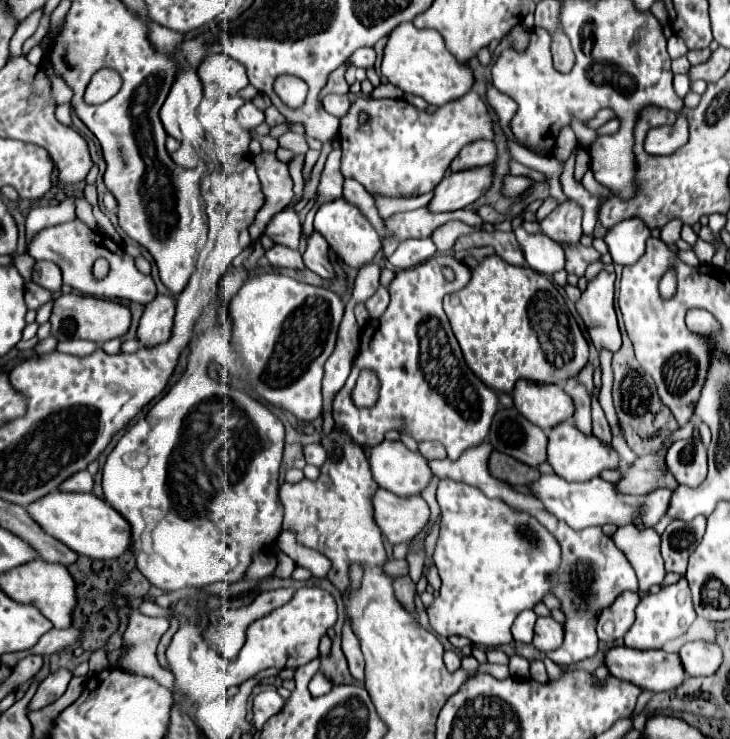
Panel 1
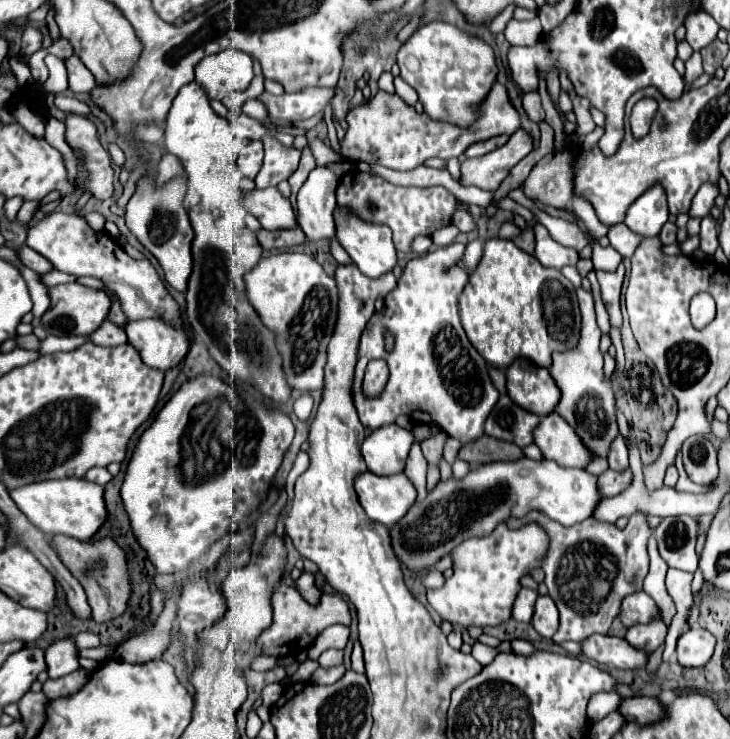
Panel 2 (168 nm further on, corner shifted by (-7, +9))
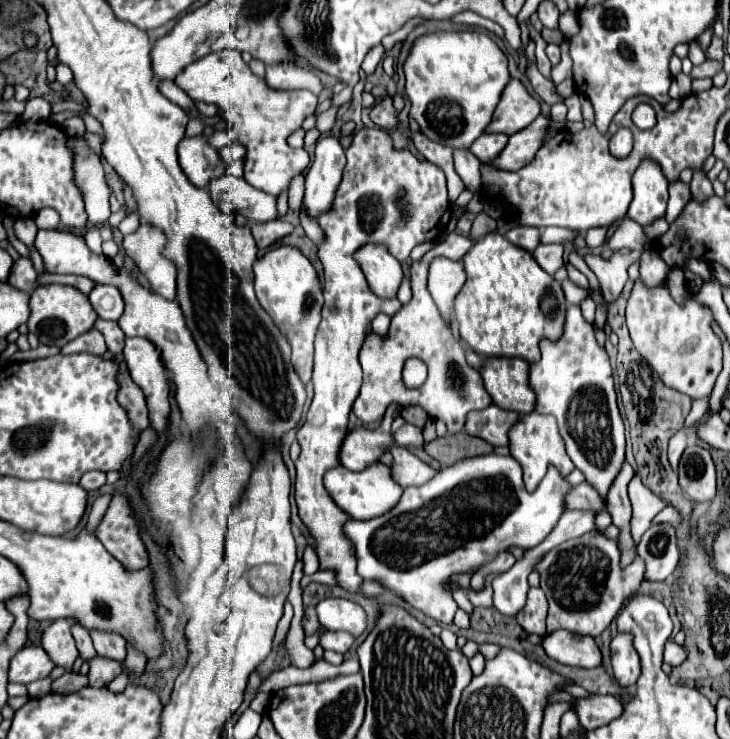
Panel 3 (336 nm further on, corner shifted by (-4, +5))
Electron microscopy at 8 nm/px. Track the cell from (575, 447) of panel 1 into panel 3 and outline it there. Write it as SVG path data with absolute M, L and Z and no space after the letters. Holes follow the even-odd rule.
M527 413L521 415L519 421L511 427L509 431L509 449L511 449L511 457L517 459L523 467L523 479L525 479L525 487L527 491L535 491L537 485L541 483L541 479L547 475L547 469L553 465L563 477L569 475L573 471L573 463L565 451L565 443L557 431L557 423L553 415L541 415L541 413Z

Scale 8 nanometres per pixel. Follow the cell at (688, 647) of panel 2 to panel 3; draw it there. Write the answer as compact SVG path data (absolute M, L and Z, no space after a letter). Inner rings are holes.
M667 641L665 643L665 663L675 667L675 665L679 665L683 661L685 661L685 649L679 647L675 641Z

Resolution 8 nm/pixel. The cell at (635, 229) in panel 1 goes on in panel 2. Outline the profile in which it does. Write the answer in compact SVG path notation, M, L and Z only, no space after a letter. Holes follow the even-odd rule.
M654 187L630 205L624 225L640 237L656 237L666 221L668 207L664 201L664 191L660 191L660 187Z

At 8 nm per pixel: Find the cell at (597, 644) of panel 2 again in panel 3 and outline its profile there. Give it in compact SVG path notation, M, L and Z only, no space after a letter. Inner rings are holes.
M557 629L553 633L545 633L541 639L541 647L545 653L571 667L601 667L601 651L595 645L593 637L583 637L565 629Z

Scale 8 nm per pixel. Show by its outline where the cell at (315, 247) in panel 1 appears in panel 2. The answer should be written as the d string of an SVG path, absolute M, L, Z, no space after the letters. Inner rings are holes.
M316 167L308 175L304 187L298 191L298 225L310 241L320 241L320 239L330 241L336 233L334 219L332 219L332 211L336 207L336 187L338 187L336 175L328 167Z

